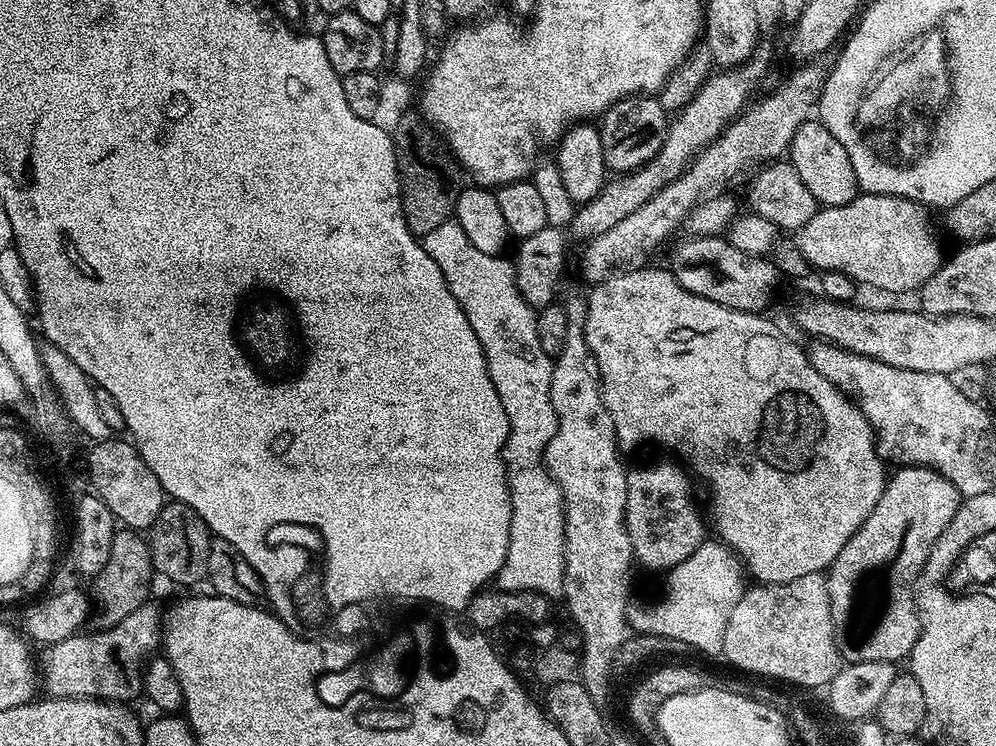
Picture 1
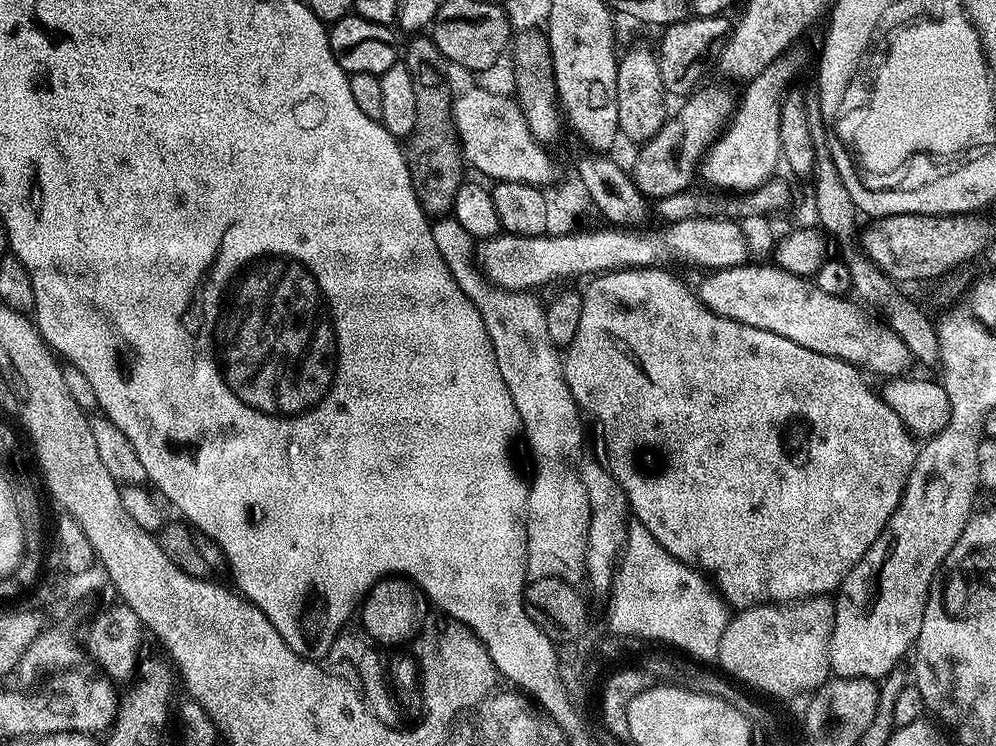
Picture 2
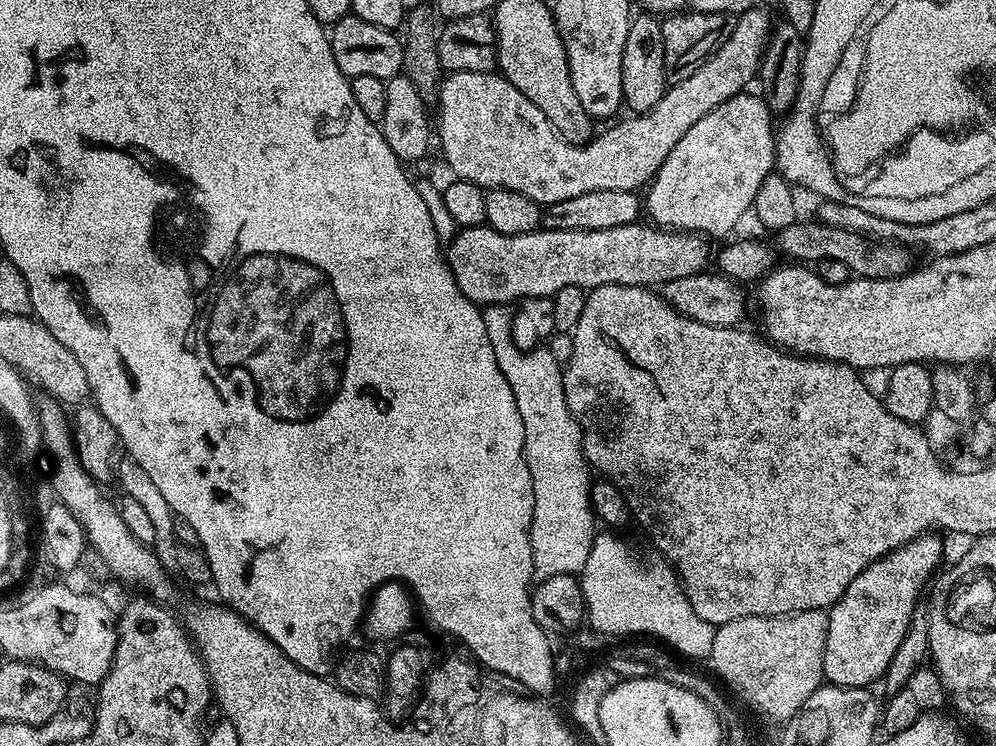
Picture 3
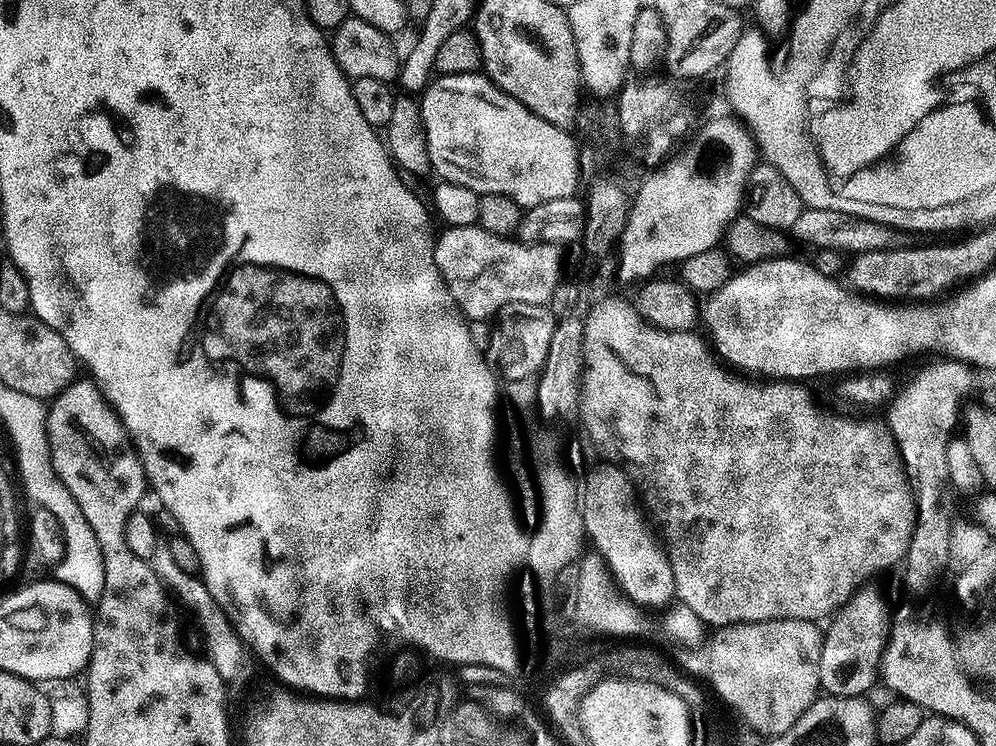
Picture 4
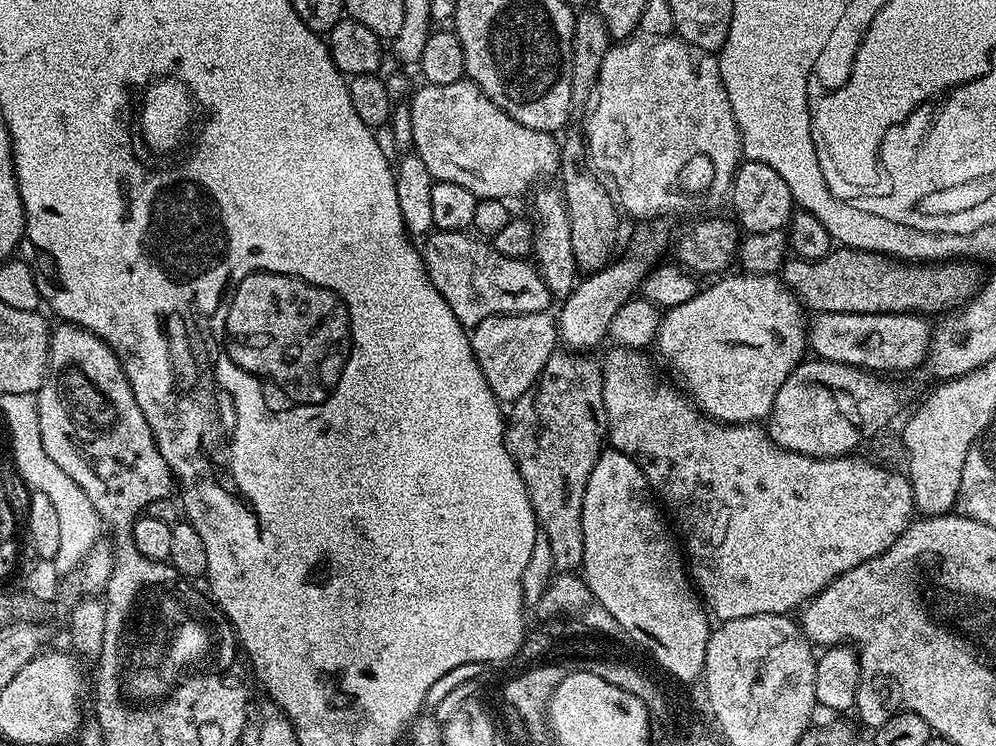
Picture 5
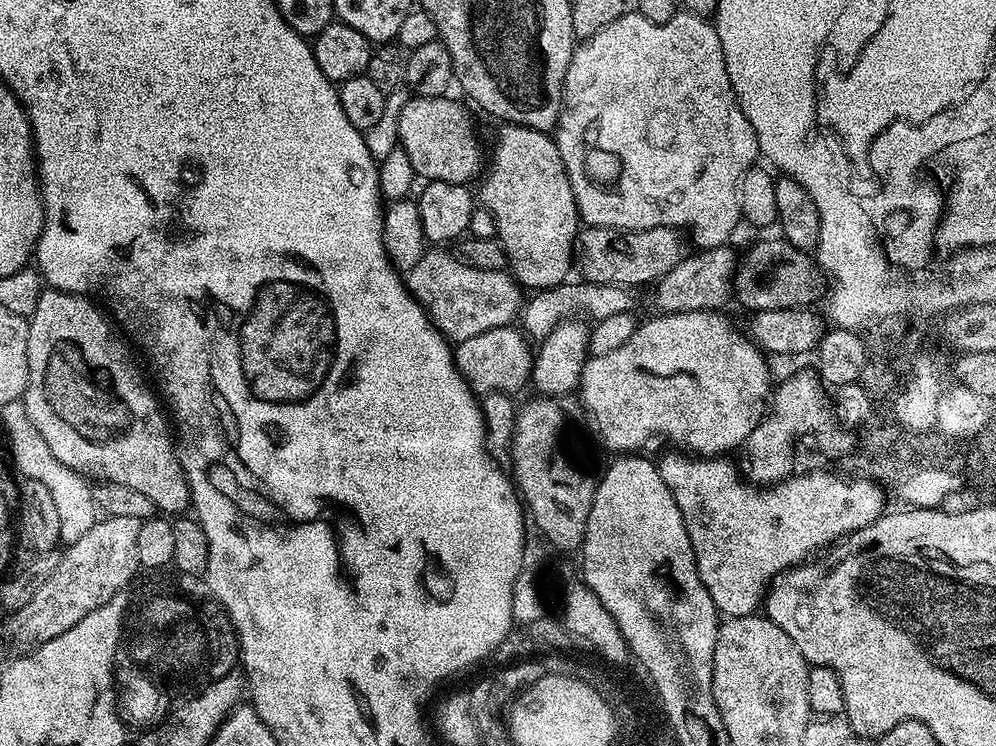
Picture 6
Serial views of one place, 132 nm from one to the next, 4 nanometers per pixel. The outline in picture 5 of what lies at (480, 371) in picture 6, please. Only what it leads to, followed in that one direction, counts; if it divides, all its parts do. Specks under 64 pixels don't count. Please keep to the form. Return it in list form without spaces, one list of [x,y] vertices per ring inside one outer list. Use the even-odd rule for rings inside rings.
[[[549,313],[491,316],[473,327],[469,337],[472,352],[497,400],[513,403],[534,387],[558,342],[558,328],[550,317]]]

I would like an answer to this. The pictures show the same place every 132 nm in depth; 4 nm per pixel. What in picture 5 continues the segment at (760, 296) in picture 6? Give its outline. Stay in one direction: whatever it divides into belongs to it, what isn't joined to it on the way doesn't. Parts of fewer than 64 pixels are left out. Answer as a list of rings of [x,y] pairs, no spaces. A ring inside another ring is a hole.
[[[837,247],[831,254],[821,260],[801,260],[799,258],[785,259],[783,267],[780,269],[779,279],[784,281],[784,287],[789,292],[795,292],[797,297],[802,301],[805,309],[811,310],[813,313],[819,314],[822,312],[857,312],[858,314],[874,314],[875,312],[914,312],[917,314],[929,314],[928,312],[940,312],[947,304],[959,305],[961,302],[967,301],[969,297],[977,291],[978,280],[971,276],[966,269],[963,268],[963,263],[956,262],[905,262],[901,259],[893,259],[890,256],[885,256],[878,252],[861,252],[858,248]]]

